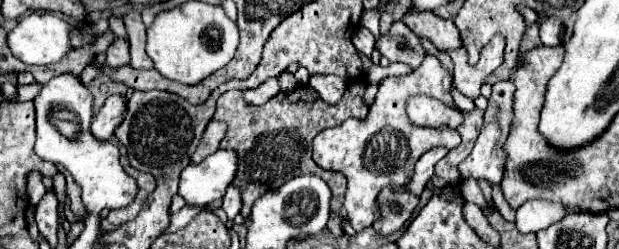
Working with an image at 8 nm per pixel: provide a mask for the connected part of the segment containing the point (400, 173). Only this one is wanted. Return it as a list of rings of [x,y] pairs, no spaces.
[[[426,55],[422,65],[404,77],[386,77],[378,85],[378,93],[366,119],[346,119],[342,125],[320,131],[314,137],[314,161],[330,171],[342,171],[348,177],[348,191],[344,209],[348,213],[348,223],[354,231],[364,231],[376,219],[380,219],[378,195],[384,187],[404,187],[412,173],[414,165],[432,147],[456,147],[460,145],[460,133],[452,127],[424,129],[412,125],[406,113],[408,99],[414,95],[426,95],[442,101],[450,109],[456,109],[452,97],[452,75],[444,69],[436,55]]]

